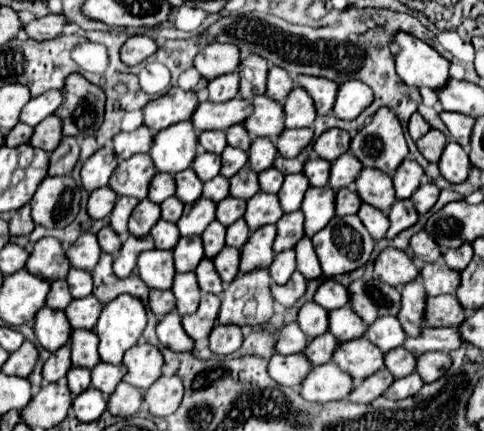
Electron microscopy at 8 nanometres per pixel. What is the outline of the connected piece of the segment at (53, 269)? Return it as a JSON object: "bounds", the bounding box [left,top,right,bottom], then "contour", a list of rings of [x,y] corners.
{"bounds":[25,238,71,282],"contour":[[[41,238],[39,242],[35,242],[25,268],[33,276],[39,276],[51,282],[51,280],[65,278],[71,266],[57,238]]]}

